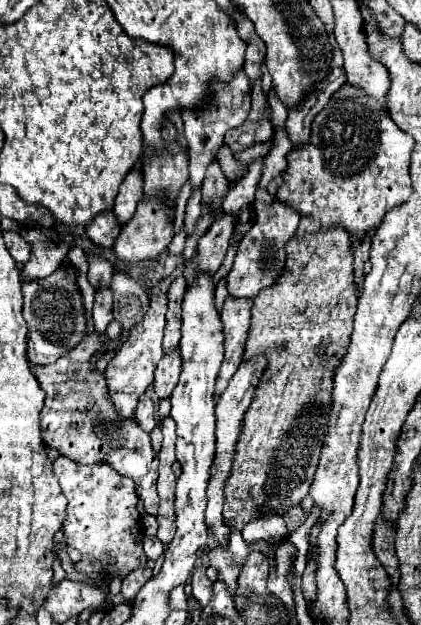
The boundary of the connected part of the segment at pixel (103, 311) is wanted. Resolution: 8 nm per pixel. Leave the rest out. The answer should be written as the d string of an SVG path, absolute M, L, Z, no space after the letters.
M104 289L100 293L96 293L96 301L94 301L94 327L98 335L106 333L108 323L112 323L112 293L110 289Z

